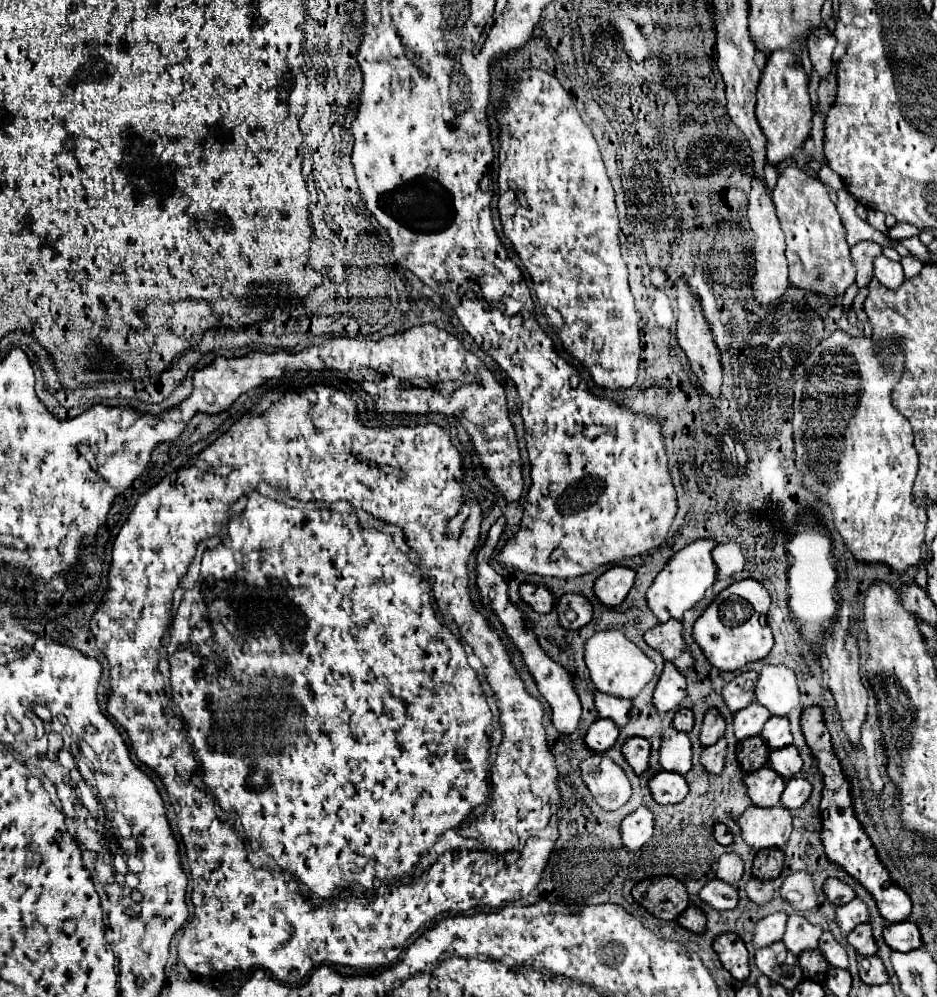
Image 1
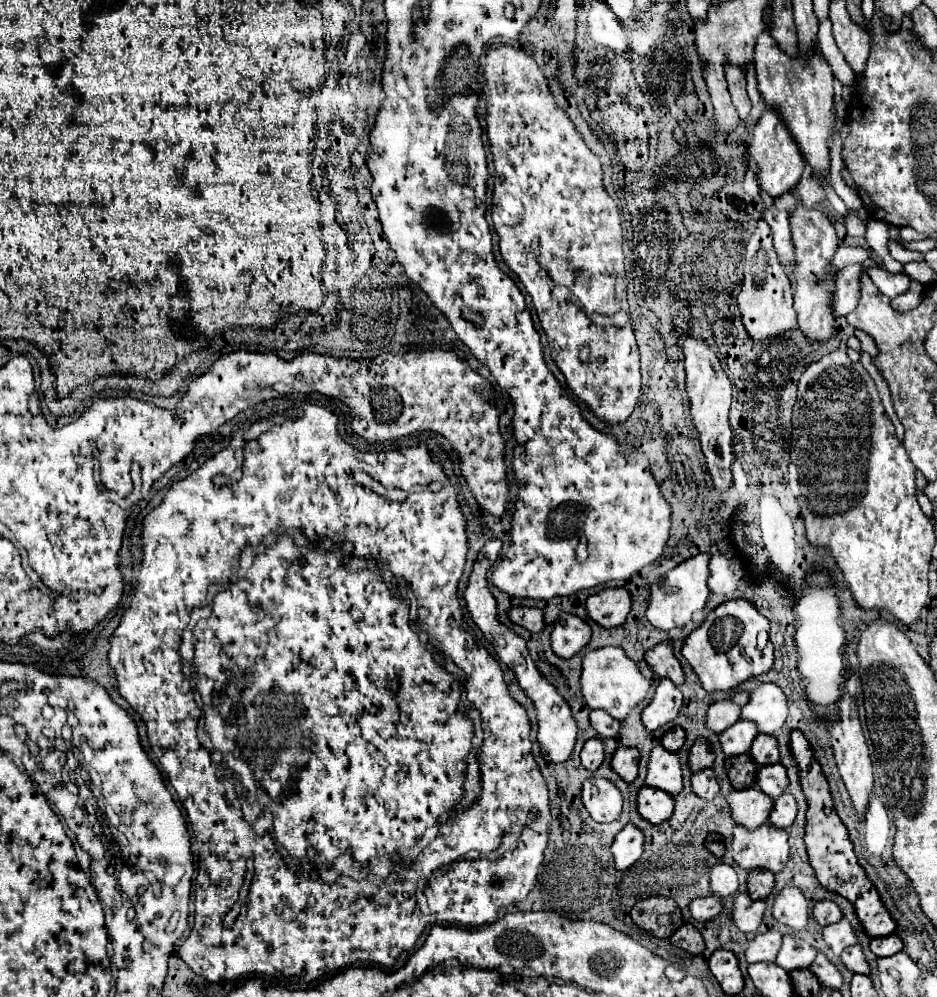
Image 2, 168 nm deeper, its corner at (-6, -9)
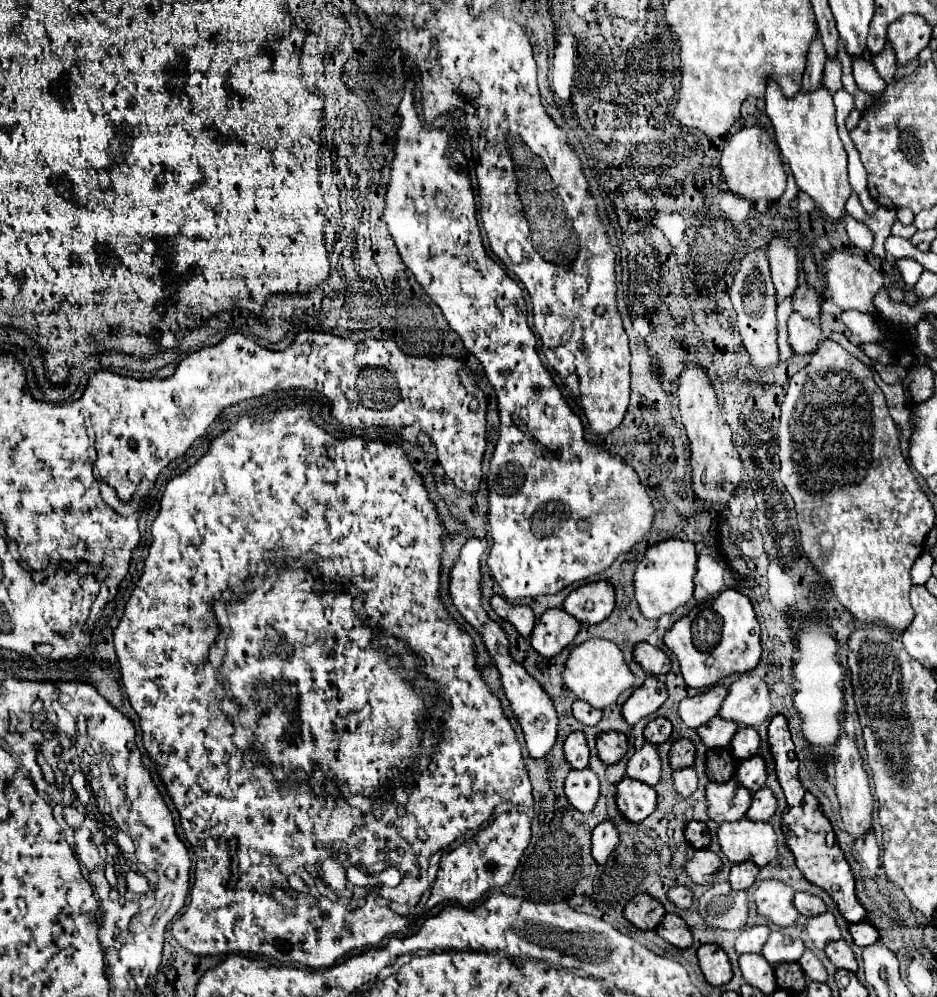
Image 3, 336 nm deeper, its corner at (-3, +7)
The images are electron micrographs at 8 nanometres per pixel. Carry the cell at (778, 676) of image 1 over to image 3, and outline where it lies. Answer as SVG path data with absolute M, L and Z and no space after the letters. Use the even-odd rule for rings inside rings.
M743 674L727 688L727 698L721 704L719 716L727 722L737 722L739 726L757 728L769 716L771 700L769 688L759 676Z

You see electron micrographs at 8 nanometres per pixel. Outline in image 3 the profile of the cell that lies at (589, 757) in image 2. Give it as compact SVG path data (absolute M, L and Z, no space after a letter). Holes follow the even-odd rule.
M573 732L567 736L565 744L563 744L563 754L567 764L573 770L581 770L587 768L589 764L589 748L587 748L587 740L583 736L583 732Z

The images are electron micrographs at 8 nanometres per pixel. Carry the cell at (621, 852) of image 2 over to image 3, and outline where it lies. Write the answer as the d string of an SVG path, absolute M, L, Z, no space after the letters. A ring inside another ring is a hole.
M605 820L601 824L597 824L591 832L591 856L597 864L605 864L611 850L617 846L619 842L619 834L613 826L613 822Z

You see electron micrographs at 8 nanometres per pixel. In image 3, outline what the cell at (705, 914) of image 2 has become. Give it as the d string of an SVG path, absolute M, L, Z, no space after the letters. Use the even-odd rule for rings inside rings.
M675 886L667 892L667 898L671 904L675 904L677 908L689 908L691 906L691 890L687 886Z

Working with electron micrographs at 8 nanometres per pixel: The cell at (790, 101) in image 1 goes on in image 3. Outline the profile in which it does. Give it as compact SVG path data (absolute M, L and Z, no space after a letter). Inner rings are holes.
M745 126L737 134L733 134L725 142L719 168L727 184L727 190L747 198L751 204L757 204L759 200L767 200L769 204L773 204L785 192L785 180L787 180L785 166L781 162L775 142L761 126Z

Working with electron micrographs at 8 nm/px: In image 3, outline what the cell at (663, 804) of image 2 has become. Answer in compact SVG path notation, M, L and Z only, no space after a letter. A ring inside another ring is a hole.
M623 778L617 784L615 804L619 814L629 822L643 822L657 806L657 794L651 786L645 786L637 780Z

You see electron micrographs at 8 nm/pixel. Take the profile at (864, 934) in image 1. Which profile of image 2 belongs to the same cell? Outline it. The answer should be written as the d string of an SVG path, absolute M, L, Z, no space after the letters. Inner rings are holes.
M860 944L848 946L848 948L840 954L840 960L842 960L842 962L846 964L846 968L852 970L852 972L870 974L870 966L868 966L868 962L866 962L866 956L864 956Z

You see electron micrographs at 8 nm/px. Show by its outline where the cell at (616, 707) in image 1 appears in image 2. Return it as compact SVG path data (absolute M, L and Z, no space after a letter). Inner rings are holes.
M592 710L590 724L602 738L616 738L616 732L620 732L620 720L612 720L604 710Z

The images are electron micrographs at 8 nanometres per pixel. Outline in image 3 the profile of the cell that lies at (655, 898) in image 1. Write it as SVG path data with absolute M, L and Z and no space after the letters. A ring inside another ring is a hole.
M641 894L635 896L631 902L627 902L623 914L635 928L653 930L665 916L665 910L655 898L651 898L649 894Z

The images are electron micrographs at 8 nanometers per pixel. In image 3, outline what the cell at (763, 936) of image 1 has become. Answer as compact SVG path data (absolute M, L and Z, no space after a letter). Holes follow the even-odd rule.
M751 926L751 928L745 928L737 942L735 942L735 952L737 954L759 954L763 944L767 942L769 938L769 926Z

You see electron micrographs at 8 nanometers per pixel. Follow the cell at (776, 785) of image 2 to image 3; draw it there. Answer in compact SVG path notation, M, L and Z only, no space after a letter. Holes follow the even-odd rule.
M753 756L753 758L749 758L749 760L739 762L733 776L737 778L737 782L739 782L743 788L749 788L749 792L757 792L757 790L765 784L765 778L767 778L763 758Z

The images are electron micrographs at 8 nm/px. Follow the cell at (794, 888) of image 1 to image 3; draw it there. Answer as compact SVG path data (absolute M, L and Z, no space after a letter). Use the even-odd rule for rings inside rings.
M765 880L753 894L757 914L771 920L775 926L791 926L799 916L799 912L793 908L793 896L795 890L787 884L781 884L777 880Z

